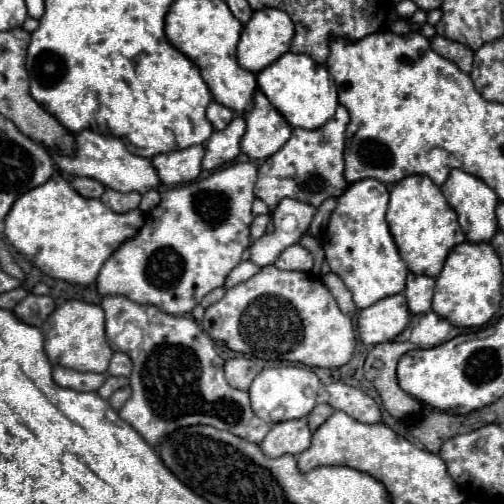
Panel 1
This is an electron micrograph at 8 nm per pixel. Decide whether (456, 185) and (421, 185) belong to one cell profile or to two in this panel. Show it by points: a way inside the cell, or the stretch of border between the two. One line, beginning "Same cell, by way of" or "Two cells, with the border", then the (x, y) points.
Two cells, with the border (441, 187), (443, 196), (447, 199), (449, 206), (455, 211), (455, 214), (457, 214), (457, 220), (462, 231), (465, 233), (466, 241)

